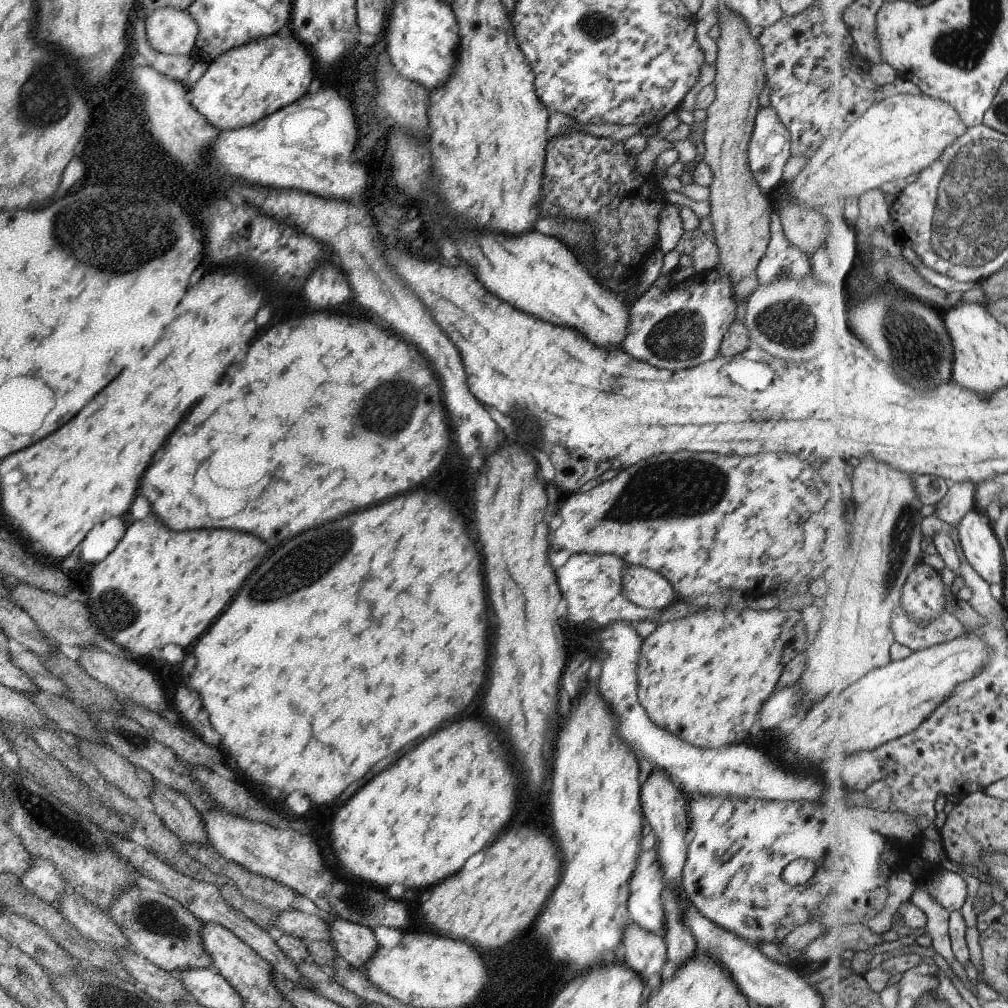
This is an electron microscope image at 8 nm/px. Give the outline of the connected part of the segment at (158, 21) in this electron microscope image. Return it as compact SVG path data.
M162 6L145 14L147 42L157 52L189 55L197 33L195 19L187 10Z

